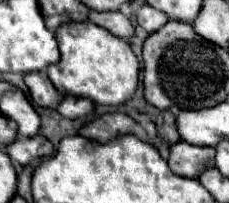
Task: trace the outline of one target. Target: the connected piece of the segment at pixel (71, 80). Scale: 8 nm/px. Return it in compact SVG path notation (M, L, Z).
M85 20L65 22L55 32L61 60L47 66L47 76L61 94L89 98L91 102L117 106L135 94L139 82L139 60L129 42L113 36L109 30Z

